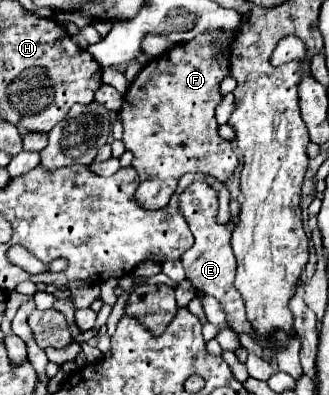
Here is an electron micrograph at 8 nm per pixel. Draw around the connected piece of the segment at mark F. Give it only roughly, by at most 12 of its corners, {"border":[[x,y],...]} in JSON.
{"border":[[234,31],[152,59],[120,117],[144,209],[238,167],[218,135]]}

